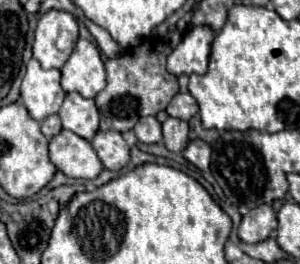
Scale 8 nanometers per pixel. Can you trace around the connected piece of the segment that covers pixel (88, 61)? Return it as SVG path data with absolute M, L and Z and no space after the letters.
M78 40L68 62L62 66L62 90L94 98L104 86L106 72L100 50L88 40Z

